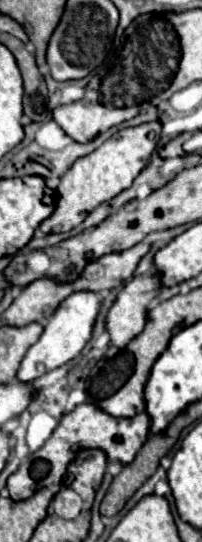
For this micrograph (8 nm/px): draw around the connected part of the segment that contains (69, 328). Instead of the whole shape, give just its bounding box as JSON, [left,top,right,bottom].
[18,290,102,382]

